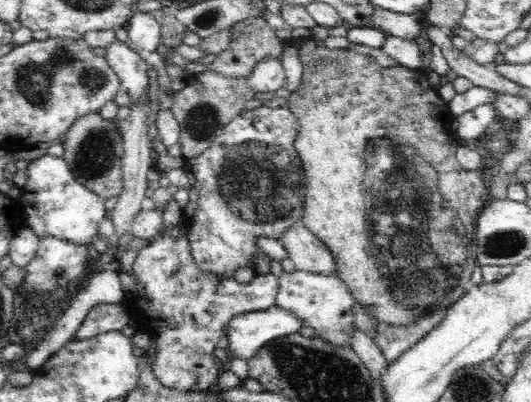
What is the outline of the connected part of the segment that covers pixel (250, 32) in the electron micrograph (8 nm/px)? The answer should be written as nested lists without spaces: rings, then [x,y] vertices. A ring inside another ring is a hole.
[[[261,16],[237,22],[229,30],[232,30],[230,44],[209,64],[207,71],[217,72],[223,76],[247,79],[255,64],[260,60],[279,59],[281,61],[283,48],[288,45],[292,45],[298,50],[299,59],[303,67],[302,81],[298,90],[288,96],[288,109],[299,120],[299,132],[293,145],[295,145],[295,149],[299,153],[299,158],[304,168],[302,183],[304,211],[300,216],[300,221],[330,250],[336,264],[334,275],[343,281],[343,284],[347,286],[356,302],[364,307],[368,311],[369,316],[376,318],[378,322],[392,324],[393,326],[407,326],[407,324],[418,320],[420,316],[425,316],[425,314],[438,310],[439,307],[448,309],[453,301],[465,294],[472,285],[470,278],[477,264],[476,258],[473,256],[476,249],[475,222],[477,222],[479,212],[490,201],[490,198],[489,190],[485,187],[480,172],[465,170],[460,165],[456,157],[456,150],[460,145],[460,140],[457,138],[456,130],[451,127],[454,116],[448,108],[448,103],[442,100],[439,90],[431,88],[431,85],[427,82],[427,74],[424,72],[424,68],[413,69],[400,64],[394,67],[381,67],[376,62],[376,59],[369,55],[358,54],[349,48],[329,49],[323,41],[317,42],[311,37],[297,42],[293,39],[280,40]],[[367,160],[369,160],[369,186],[371,188],[365,192],[363,178],[367,182],[367,174],[365,174]]]

